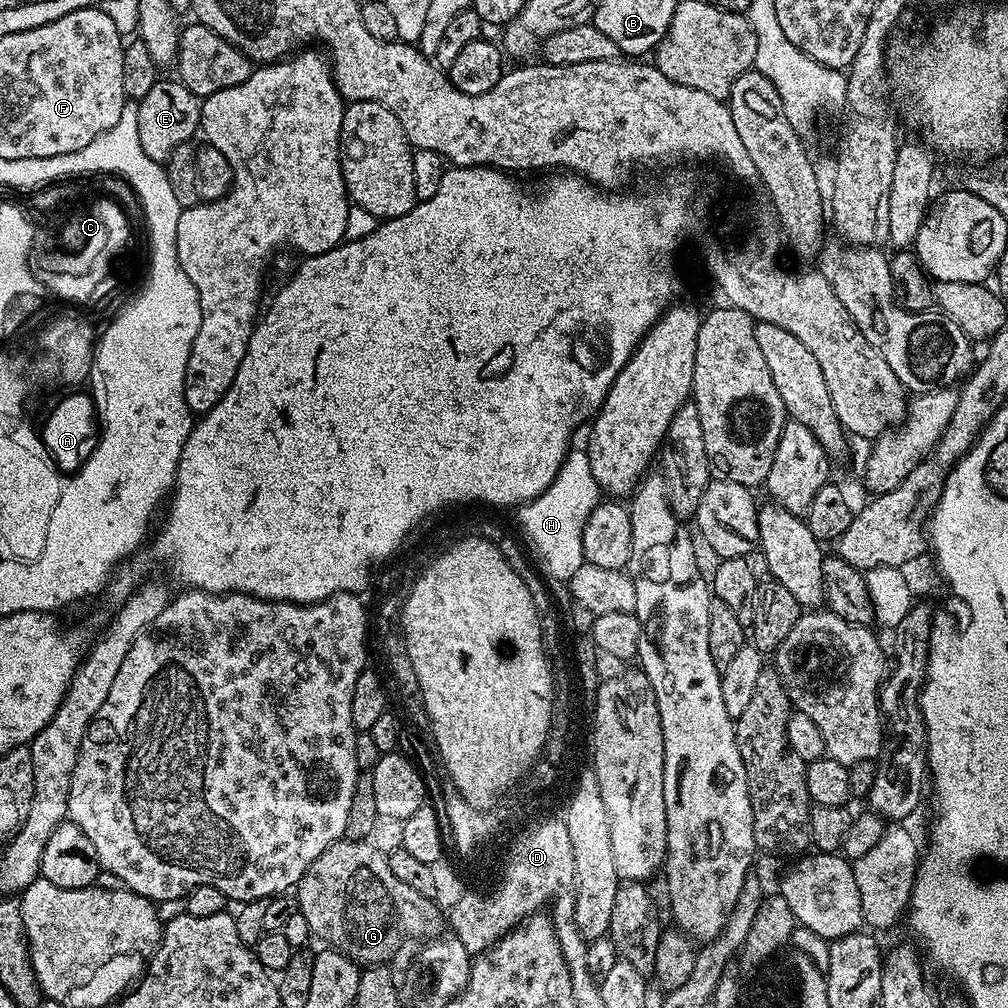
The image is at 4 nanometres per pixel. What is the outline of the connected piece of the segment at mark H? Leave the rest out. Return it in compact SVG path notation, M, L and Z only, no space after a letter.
M574 448L569 451L555 481L547 490L531 503L519 507L518 522L529 544L527 547L547 579L567 582L578 567L586 562L582 550L582 530L585 529L586 520L600 503L601 496L601 490L594 481L587 451Z

